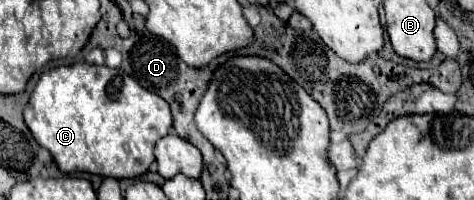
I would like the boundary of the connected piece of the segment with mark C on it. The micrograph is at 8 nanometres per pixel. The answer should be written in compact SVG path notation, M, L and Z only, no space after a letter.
M77 62L71 66L57 66L43 72L23 110L23 118L35 140L51 152L61 172L65 174L89 172L113 178L135 178L145 174L149 164L155 160L153 158L155 142L169 132L173 122L169 104L155 92L139 86L139 82L123 74L123 70L85 62Z

